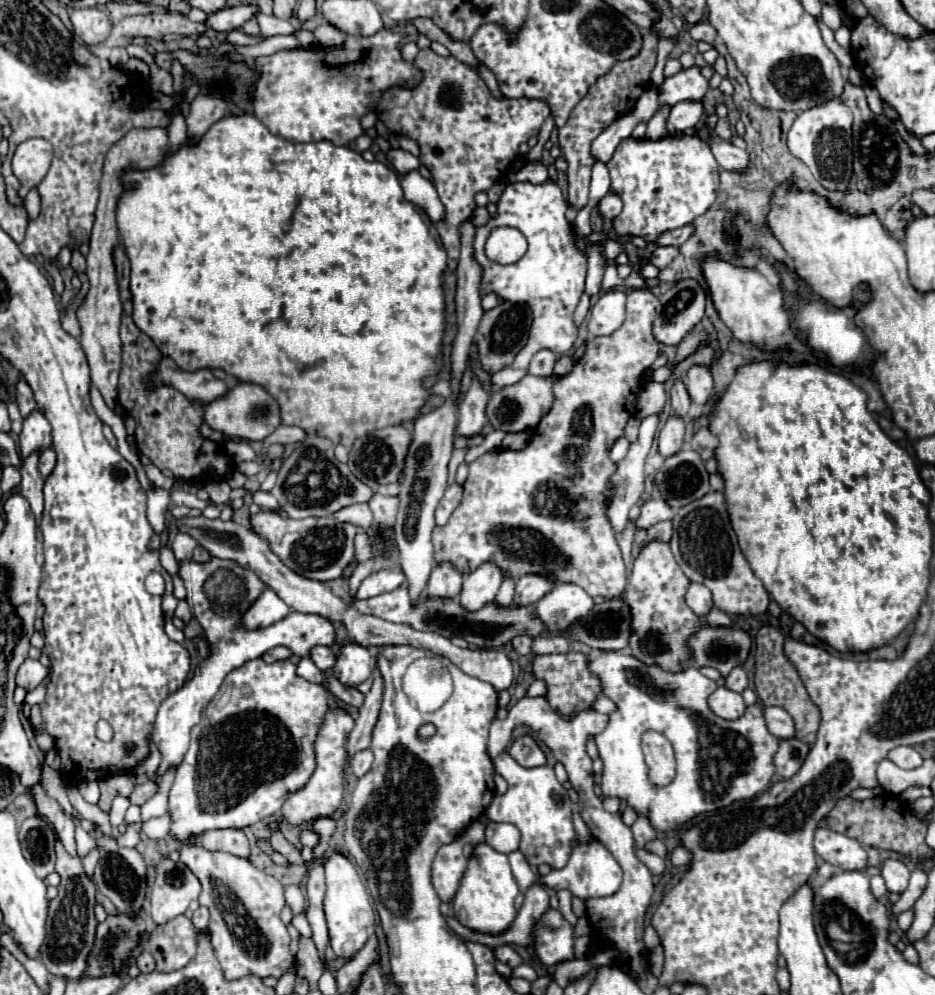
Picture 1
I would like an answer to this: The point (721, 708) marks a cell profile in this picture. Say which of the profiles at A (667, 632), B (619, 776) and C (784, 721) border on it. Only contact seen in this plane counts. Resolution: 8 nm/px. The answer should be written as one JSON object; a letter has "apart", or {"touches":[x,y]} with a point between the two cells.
{"A":"apart","B":{"touches":[718,715]},"C":"apart"}

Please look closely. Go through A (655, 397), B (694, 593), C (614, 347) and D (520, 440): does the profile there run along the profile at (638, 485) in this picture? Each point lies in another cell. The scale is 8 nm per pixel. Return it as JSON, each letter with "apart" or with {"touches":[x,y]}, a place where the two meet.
{"A":{"touches":[652,414]},"B":"apart","C":{"touches":[610,500]},"D":"apart"}

